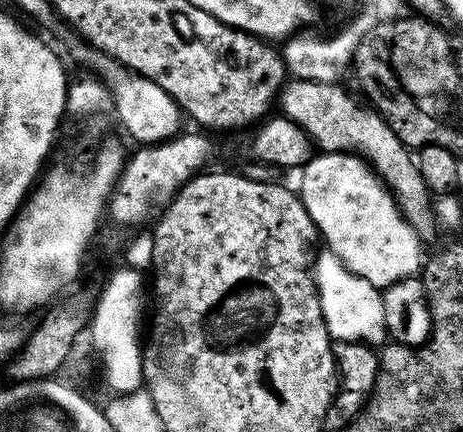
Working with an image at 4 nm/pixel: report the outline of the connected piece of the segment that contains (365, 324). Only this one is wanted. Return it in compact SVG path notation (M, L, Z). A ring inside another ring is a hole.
M327 249L321 251L320 260L317 263L315 260L314 263L314 282L316 284L316 295L321 299L320 308L322 309L322 317L329 336L333 340L342 342L379 344L381 342L379 339L383 340L386 335L384 330L384 310L382 309L383 294L373 294L376 296L373 297L372 304L368 307L367 301L360 296L366 293L369 294L368 282L345 269L333 251ZM344 295L356 296L353 297L352 303L348 303L348 299Z

